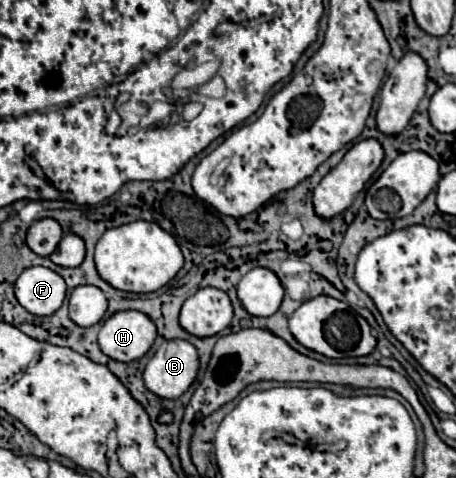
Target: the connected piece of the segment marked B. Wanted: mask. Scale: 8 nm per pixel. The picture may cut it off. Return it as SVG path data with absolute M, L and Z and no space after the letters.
M165 340L147 362L145 386L161 398L179 398L196 381L199 370L197 348L187 340Z

